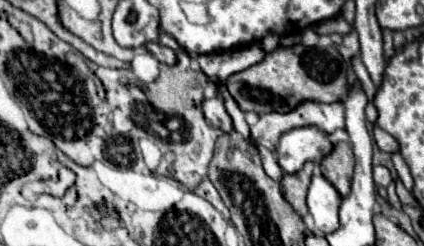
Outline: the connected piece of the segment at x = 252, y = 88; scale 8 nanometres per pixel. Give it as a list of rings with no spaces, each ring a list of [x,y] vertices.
[[[278,47],[260,63],[230,75],[228,91],[242,111],[256,113],[286,113],[306,99],[320,103],[342,101],[346,97],[346,65],[342,61],[342,55],[334,47]]]

